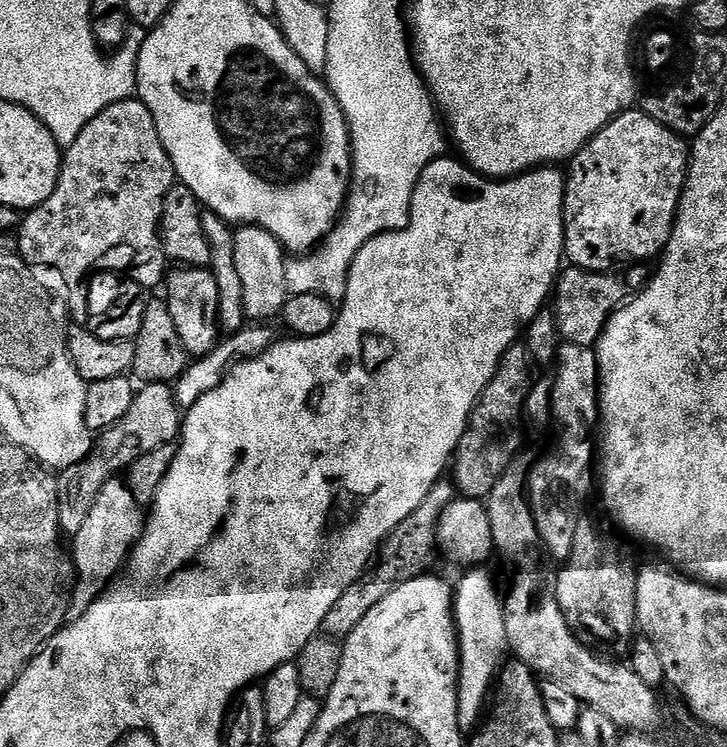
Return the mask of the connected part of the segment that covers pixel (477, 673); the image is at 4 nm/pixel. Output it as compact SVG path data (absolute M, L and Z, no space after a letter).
M474 568L458 584L453 595L453 616L456 620L457 644L460 650L457 680L458 720L461 731L473 731L481 721L486 698L490 696L503 656L508 649L508 621L505 605L485 569Z

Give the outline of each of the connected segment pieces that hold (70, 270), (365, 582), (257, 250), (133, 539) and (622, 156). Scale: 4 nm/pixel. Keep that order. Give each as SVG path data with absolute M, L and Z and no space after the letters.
M138 98L114 102L106 106L102 114L90 118L90 122L86 122L86 130L82 130L82 134L67 145L60 162L60 177L54 194L50 194L46 202L31 209L21 219L18 255L29 266L49 264L68 280L80 280L84 275L87 277L101 267L99 264L111 252L119 248L132 248L133 254L140 260L165 263L160 242L160 222L164 197L177 180L176 168L168 157L168 149L158 134L158 126L154 126L154 114L150 114L148 107Z
M438 483L432 487L430 494L426 494L426 498L422 498L422 503L414 509L414 514L402 518L402 522L394 526L392 533L380 545L371 567L352 583L350 590L346 590L346 594L342 594L338 602L334 602L334 610L326 614L322 629L325 637L346 638L358 627L358 622L362 622L362 618L366 618L366 614L370 614L370 610L374 610L374 606L378 606L378 602L382 602L386 594L390 594L390 590L397 588L403 580L423 576L429 571L428 563L432 560L432 552L434 556L437 551L438 518L442 516L442 510L446 510L457 496L458 493L451 483Z
M241 225L233 236L234 266L241 279L245 317L254 322L266 322L274 315L277 317L288 297L285 274L288 258L284 246L269 231L256 225Z
M120 478L107 480L92 503L90 516L74 538L76 549L71 549L70 552L74 572L78 577L74 584L74 600L77 605L93 604L105 587L113 583L114 577L121 571L122 565L143 534L145 523L145 509L140 507L127 483Z
M625 110L613 118L603 130L598 134L594 134L592 140L587 140L577 150L566 168L566 179L564 181L564 255L567 263L578 268L585 268L591 272L608 272L615 269L612 268L615 264L628 264L631 260L648 260L651 256L653 258L659 257L667 246L668 239L672 237L672 225L676 223L676 211L680 205L680 195L684 193L684 179L688 177L689 163L690 152L685 141L666 126L654 122L654 118L650 118L643 110Z

